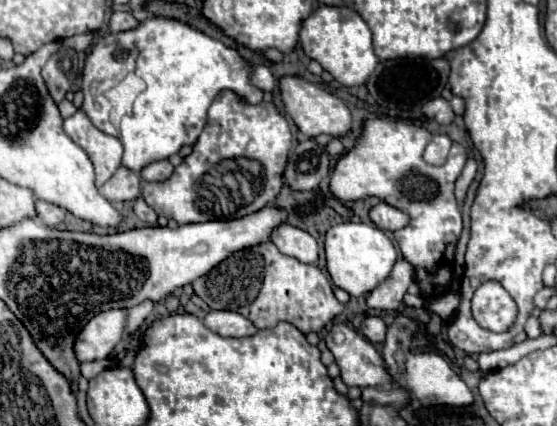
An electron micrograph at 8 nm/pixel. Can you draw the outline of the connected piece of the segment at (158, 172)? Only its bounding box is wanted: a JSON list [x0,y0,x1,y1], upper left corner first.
[140,160,174,182]

